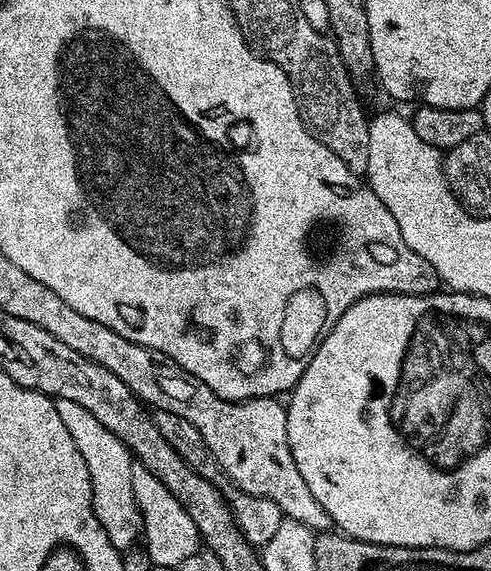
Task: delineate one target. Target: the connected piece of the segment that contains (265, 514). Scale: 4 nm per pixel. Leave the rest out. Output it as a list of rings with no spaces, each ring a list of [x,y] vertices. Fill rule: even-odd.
[[[160,411],[154,413],[154,418],[157,430],[161,430],[161,438],[165,438],[165,442],[169,442],[169,446],[173,446],[173,450],[177,450],[177,454],[181,454],[183,461],[193,471],[210,480],[226,496],[227,503],[231,505],[231,511],[235,513],[237,526],[245,533],[247,541],[256,546],[267,544],[269,538],[273,538],[273,534],[277,534],[277,526],[281,526],[281,522],[285,518],[283,511],[269,498],[254,496],[241,490],[236,484],[232,484],[229,477],[223,472],[223,468],[213,458],[209,446],[205,446],[205,438],[201,438],[201,434],[193,422],[181,418],[181,414]]]

